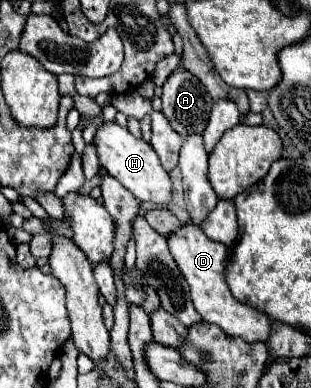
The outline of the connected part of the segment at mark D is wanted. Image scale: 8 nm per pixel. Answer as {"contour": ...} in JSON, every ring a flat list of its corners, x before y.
{"contour":[[192,222,180,226,166,240,168,240,168,248,170,248,172,258,176,260,182,276,186,278,186,282,190,286,194,308,198,310,202,320,220,326,228,336,238,336,238,338,242,338,246,342,258,342,258,340,264,342,264,338,268,336,270,318,266,318,266,314,260,314,258,310,252,310,246,304,236,302,234,296,230,294,228,286,226,286,224,274,226,274,226,264,228,264,230,248,220,244,220,242,210,240]]}

